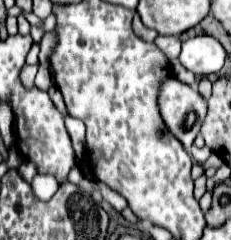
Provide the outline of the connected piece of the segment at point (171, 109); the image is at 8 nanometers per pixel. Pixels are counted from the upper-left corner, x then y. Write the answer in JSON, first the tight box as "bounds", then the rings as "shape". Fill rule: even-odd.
{"bounds":[158,76,206,148],"shape":[[[170,76],[158,92],[158,110],[170,134],[174,134],[184,148],[190,148],[206,118],[206,100],[200,92]]]}

